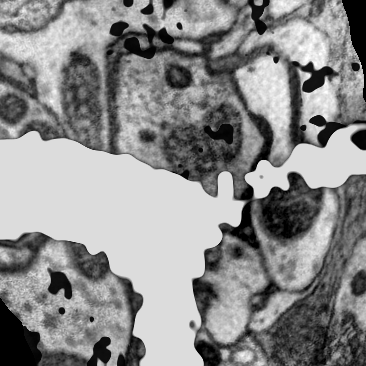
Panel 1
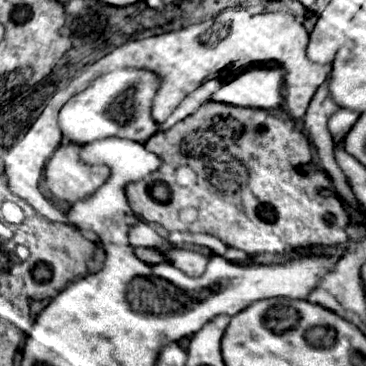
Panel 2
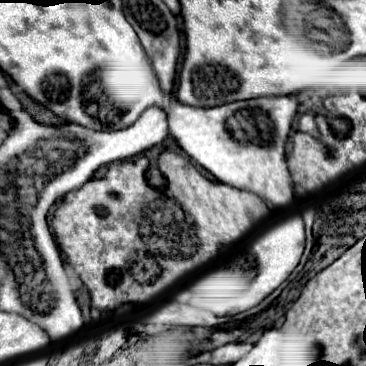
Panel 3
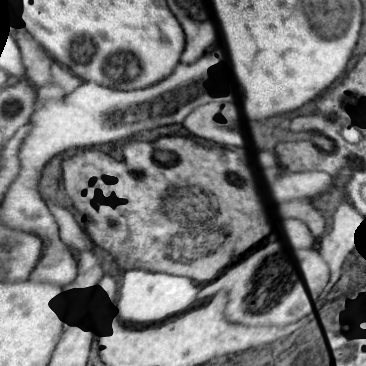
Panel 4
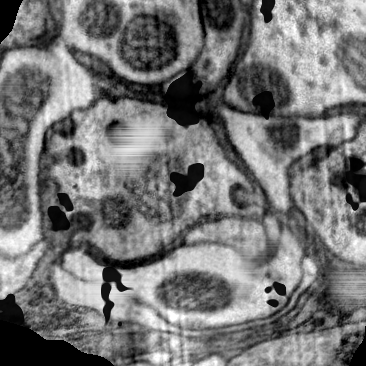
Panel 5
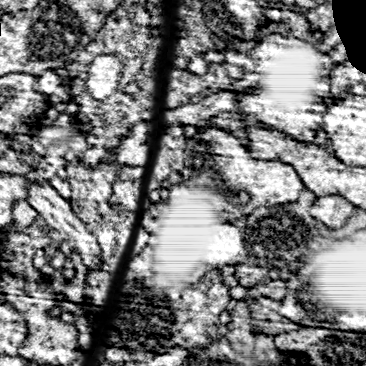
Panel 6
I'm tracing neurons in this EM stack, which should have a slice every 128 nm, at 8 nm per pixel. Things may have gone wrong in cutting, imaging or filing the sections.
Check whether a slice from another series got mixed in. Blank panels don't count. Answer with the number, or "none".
6

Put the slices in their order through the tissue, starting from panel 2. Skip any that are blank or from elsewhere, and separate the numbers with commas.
2, 4, 1, 3, 5

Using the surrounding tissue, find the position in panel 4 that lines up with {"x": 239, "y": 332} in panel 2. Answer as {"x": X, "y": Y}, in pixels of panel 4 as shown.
{"x": 162, "y": 50}

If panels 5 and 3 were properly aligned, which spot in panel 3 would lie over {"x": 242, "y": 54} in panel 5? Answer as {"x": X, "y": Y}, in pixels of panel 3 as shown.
{"x": 187, "y": 62}

